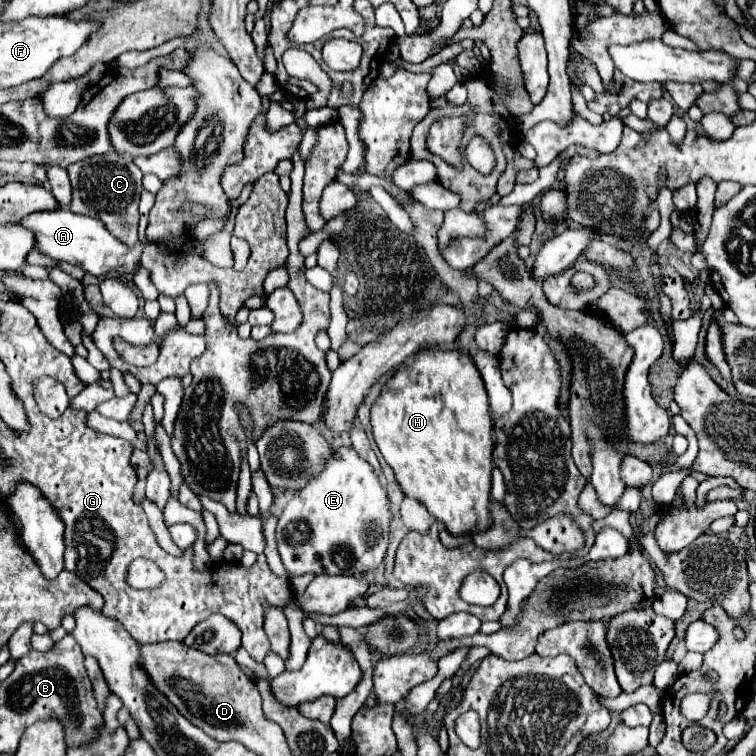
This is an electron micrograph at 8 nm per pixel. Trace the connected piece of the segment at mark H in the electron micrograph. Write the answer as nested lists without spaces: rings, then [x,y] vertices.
[[[427,350],[401,364],[371,408],[371,426],[375,442],[387,464],[393,468],[405,496],[421,500],[429,514],[445,524],[451,536],[481,532],[491,526],[489,500],[493,472],[493,422],[487,390],[469,356],[459,350]]]

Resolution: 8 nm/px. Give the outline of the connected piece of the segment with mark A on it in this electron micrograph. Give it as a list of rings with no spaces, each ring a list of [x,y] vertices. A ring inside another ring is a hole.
[[[65,208],[33,212],[31,216],[25,216],[19,224],[35,234],[35,244],[39,252],[43,252],[45,256],[57,262],[75,264],[93,276],[103,276],[111,270],[131,274],[141,262],[141,252],[143,252],[141,242],[135,244],[135,248],[127,248],[125,244],[121,244],[121,240],[113,240],[113,236],[107,232],[107,228],[103,228],[103,224],[99,224],[99,220],[89,216],[79,216]]]

